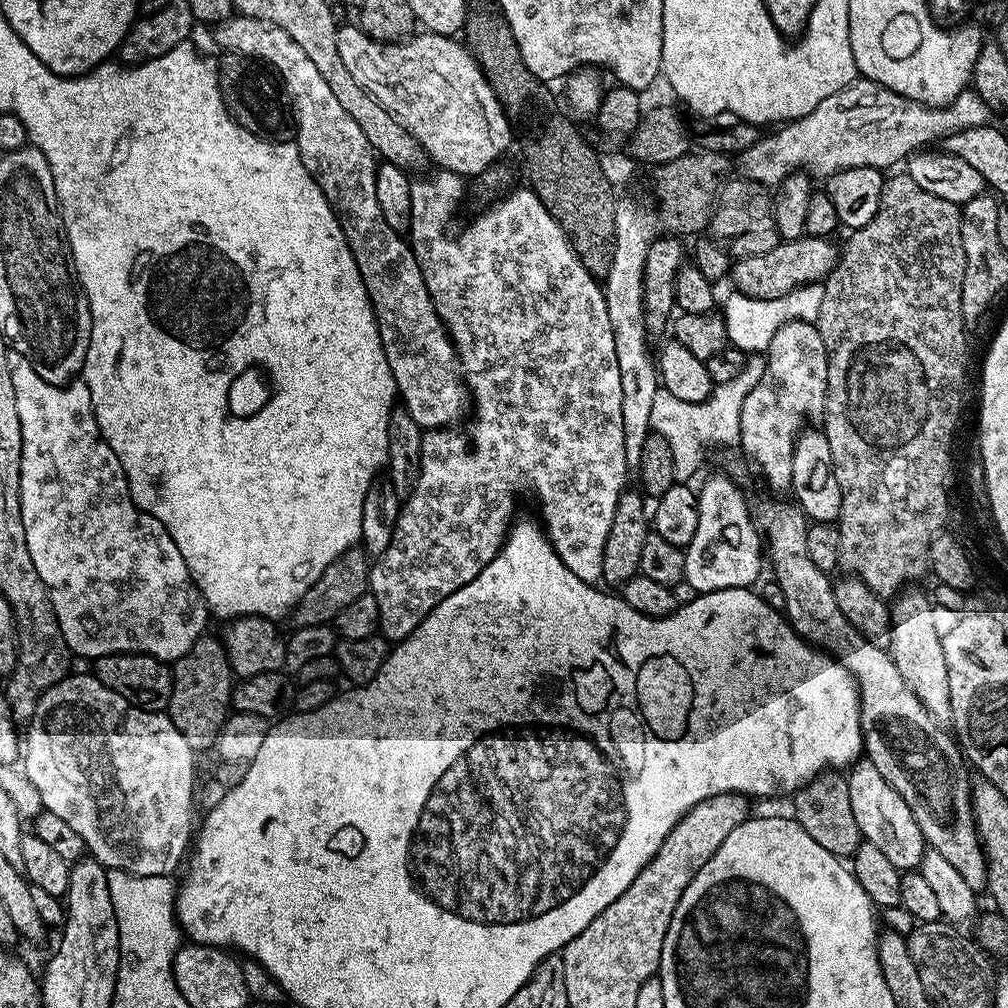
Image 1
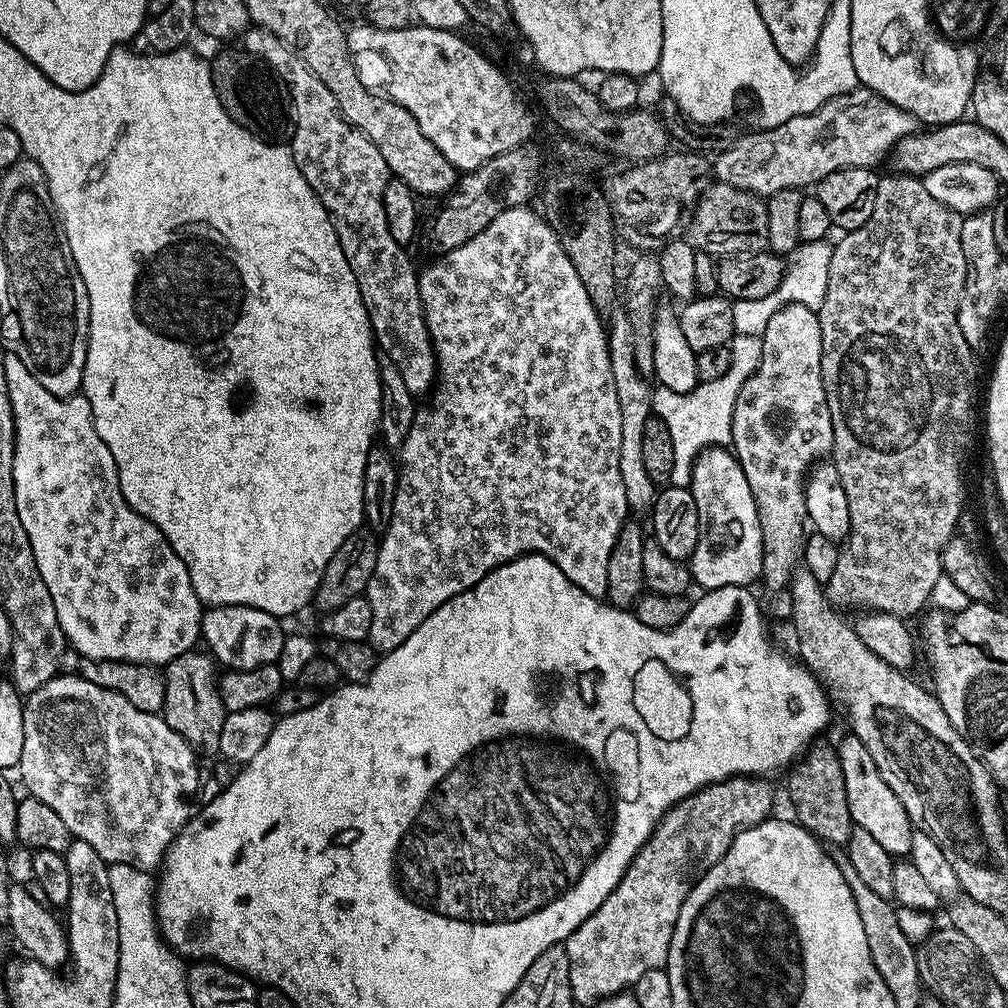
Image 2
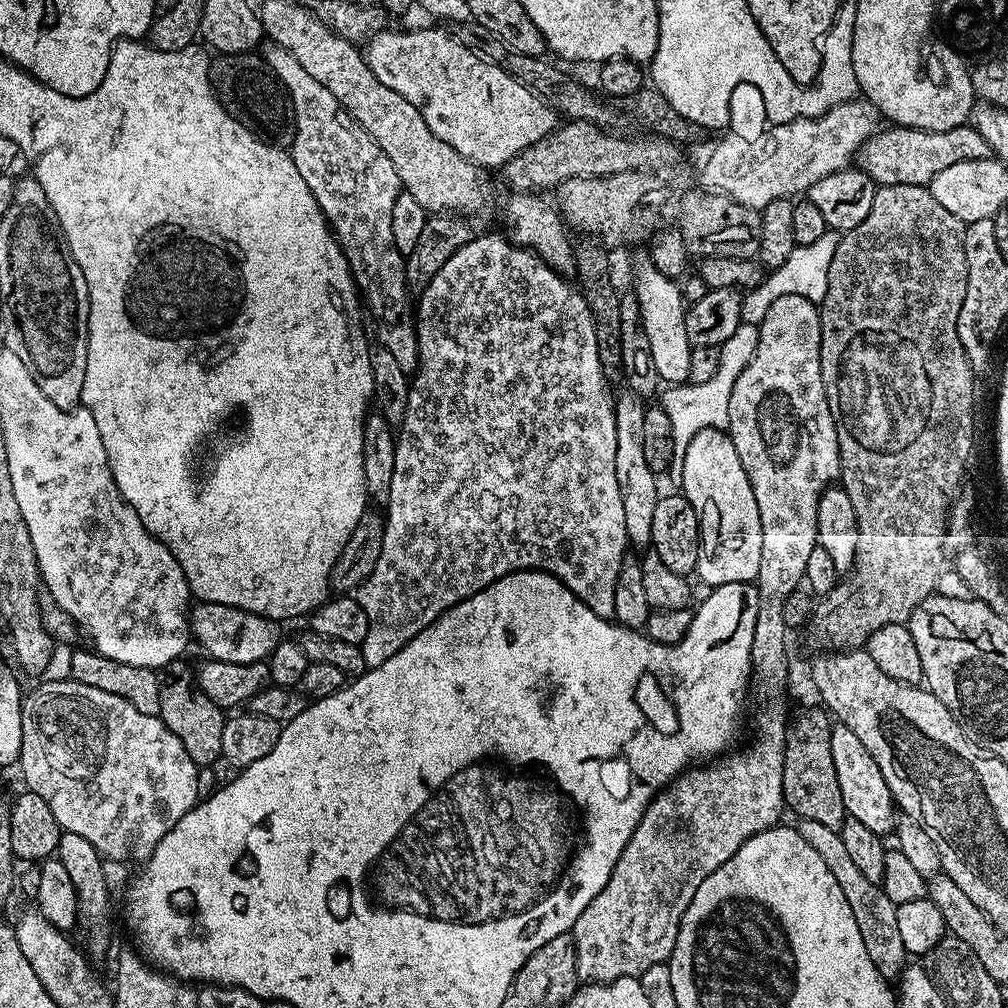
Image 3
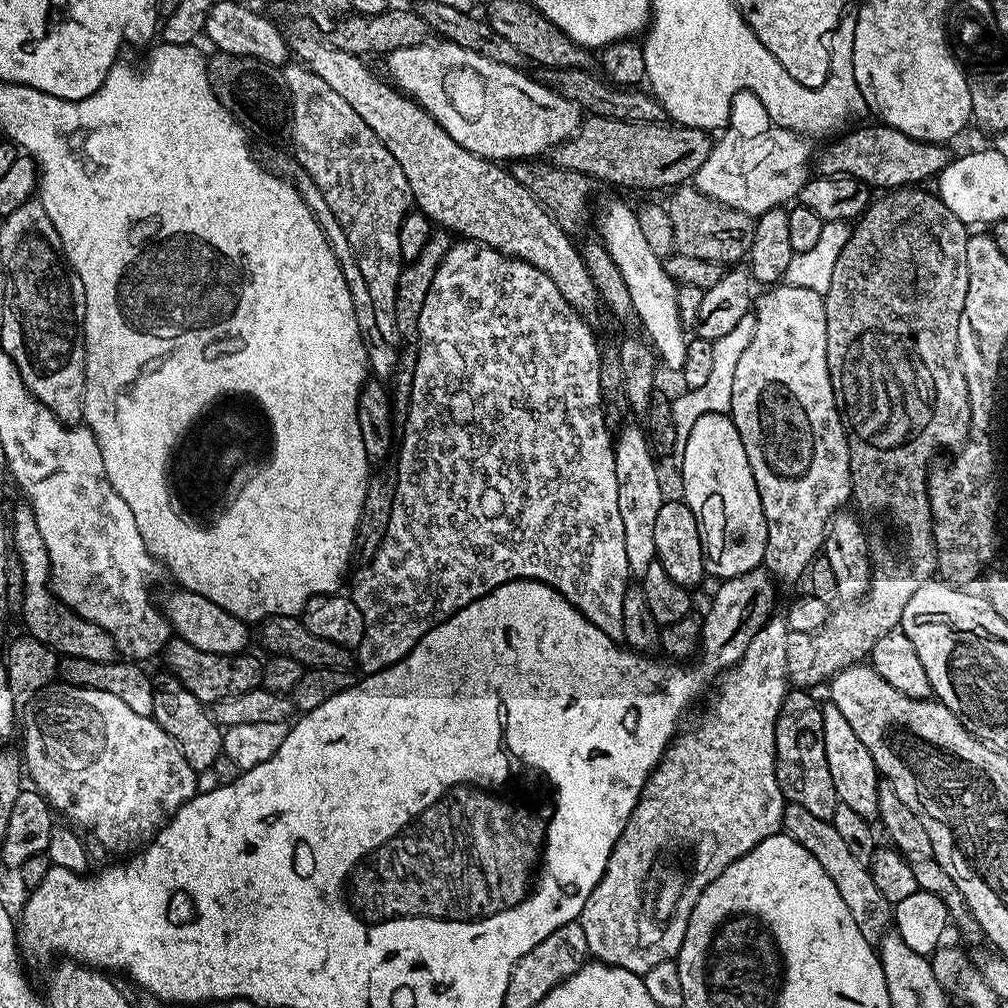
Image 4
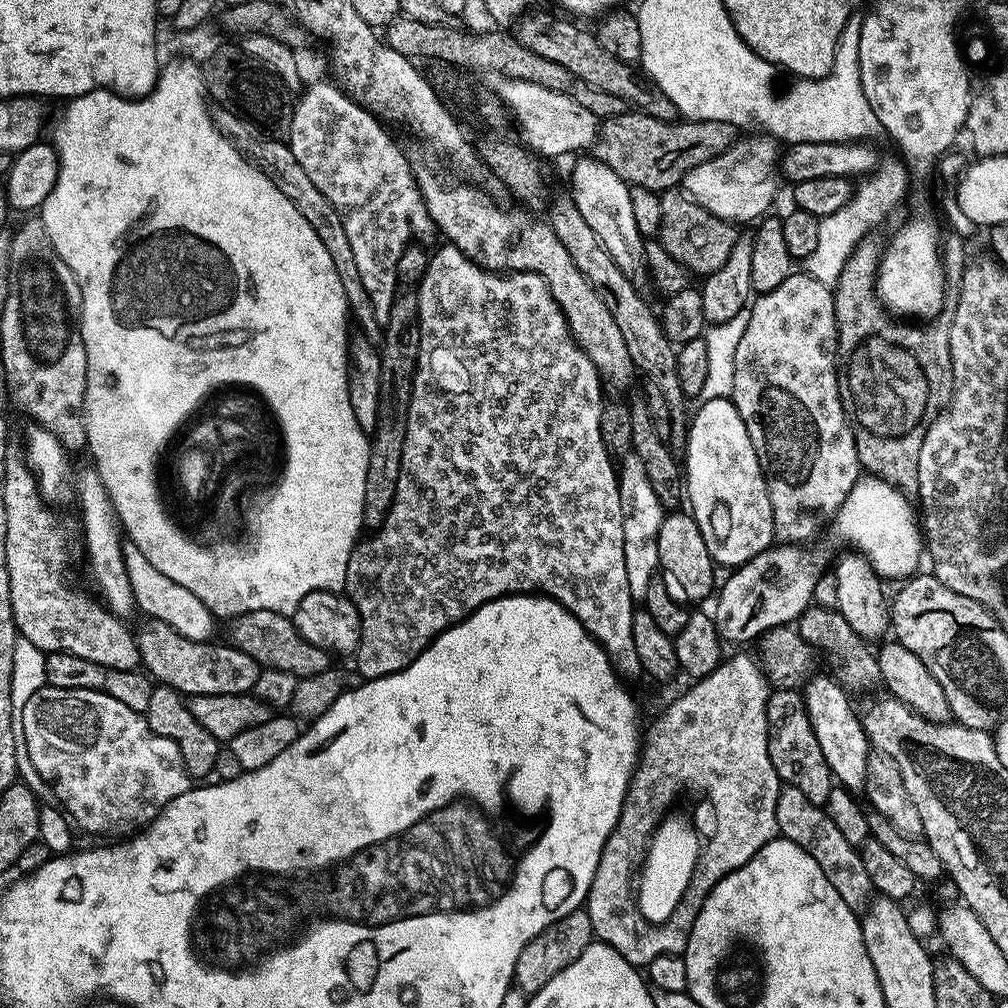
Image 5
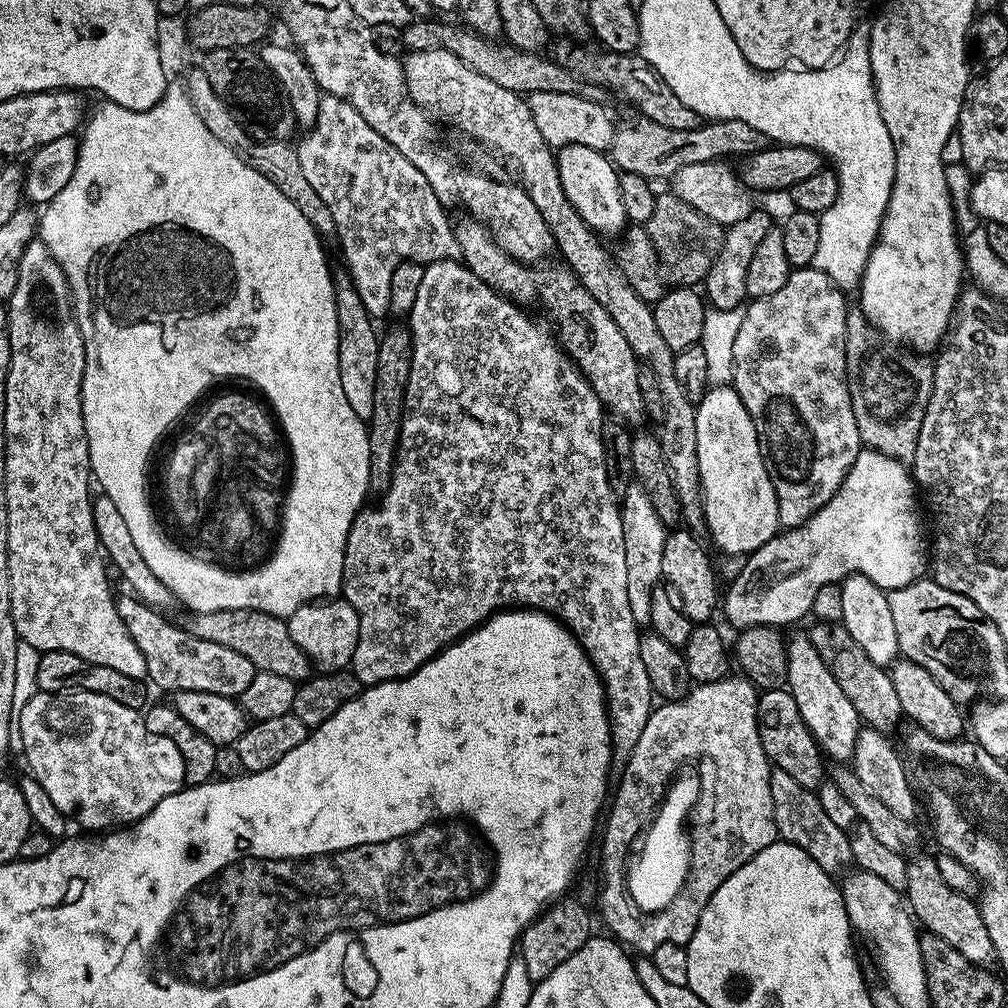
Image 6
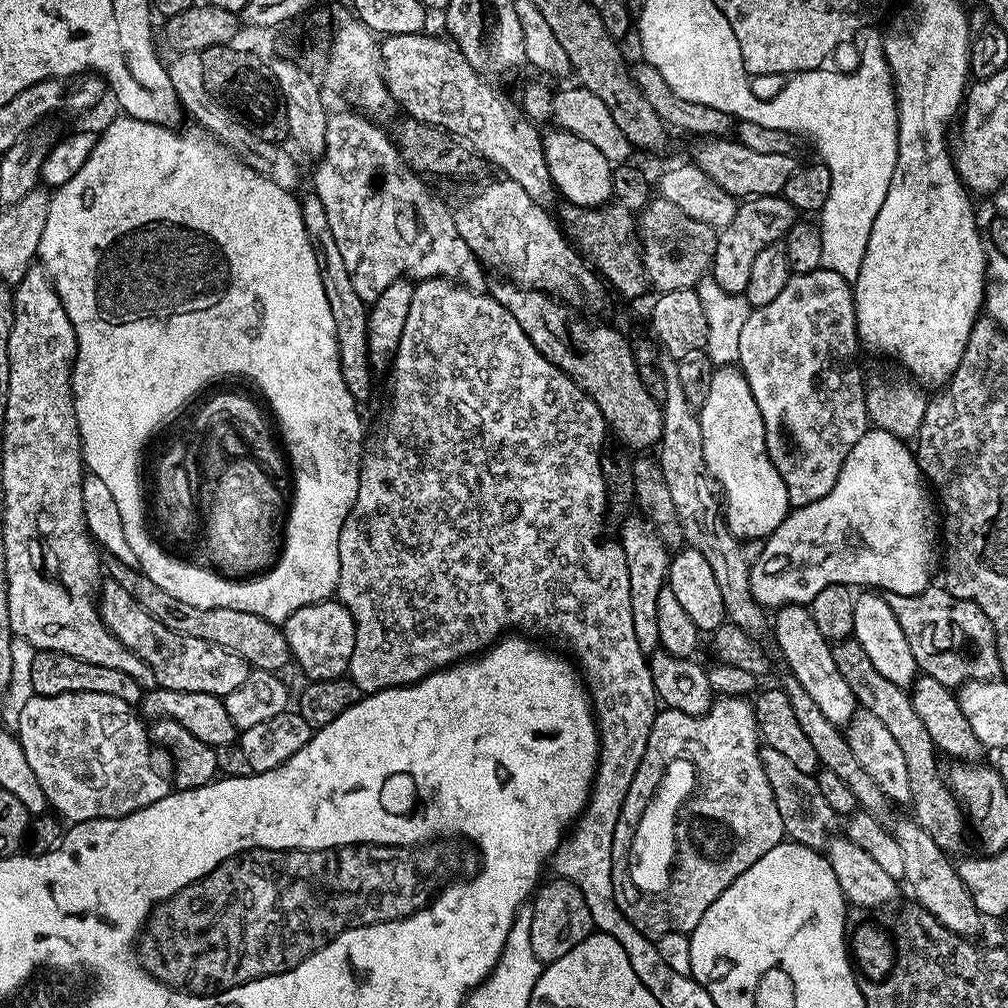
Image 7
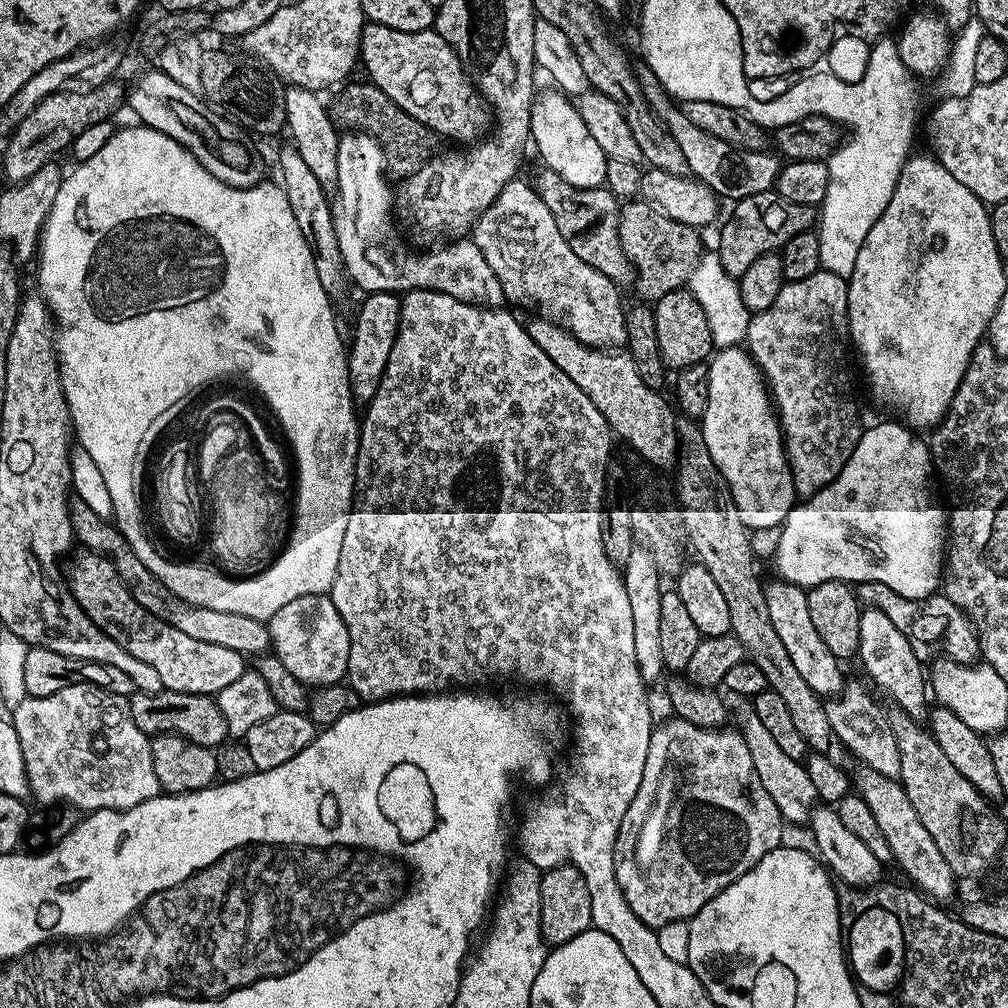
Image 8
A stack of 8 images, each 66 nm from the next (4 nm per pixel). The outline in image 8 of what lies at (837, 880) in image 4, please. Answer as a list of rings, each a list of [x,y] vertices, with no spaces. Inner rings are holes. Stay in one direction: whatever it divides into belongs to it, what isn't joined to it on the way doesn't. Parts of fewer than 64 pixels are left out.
[[[732,696],[730,700],[730,712],[736,721],[735,727],[742,734],[742,738],[746,742],[746,747],[750,749],[750,758],[754,761],[754,770],[758,770],[758,779],[762,781],[762,786],[766,786],[766,794],[770,794],[770,798],[774,798],[774,806],[778,806],[780,816],[789,825],[804,824],[807,825],[812,818],[812,810],[817,807],[818,801],[814,785],[810,783],[810,774],[806,774],[803,763],[794,758],[789,758],[785,752],[776,744],[773,736],[766,730],[766,726],[754,710],[751,699],[747,696]]]

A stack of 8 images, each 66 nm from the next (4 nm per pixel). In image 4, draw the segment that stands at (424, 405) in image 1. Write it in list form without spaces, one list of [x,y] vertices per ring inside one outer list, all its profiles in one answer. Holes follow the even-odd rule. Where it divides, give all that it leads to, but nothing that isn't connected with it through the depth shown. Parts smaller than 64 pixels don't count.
[[[288,62],[284,64],[282,71],[284,73],[284,81],[288,87],[288,93],[292,99],[292,138],[290,141],[290,148],[293,148],[291,148],[291,151],[294,153],[294,159],[301,168],[306,170],[306,174],[310,174],[314,186],[318,186],[318,190],[322,190],[322,198],[326,198],[326,206],[330,206],[330,210],[334,210],[334,218],[338,218],[342,230],[346,230],[346,238],[350,238],[350,246],[356,255],[358,270],[362,270],[362,278],[366,278],[366,287],[369,288],[374,301],[374,315],[378,318],[378,331],[381,332],[382,338],[386,338],[388,344],[399,345],[401,343],[401,338],[398,334],[396,320],[390,314],[390,309],[392,304],[396,301],[398,274],[402,267],[400,247],[398,246],[398,234],[402,226],[402,218],[414,204],[412,191],[406,182],[406,174],[402,174],[402,166],[398,166],[398,162],[394,162],[394,154],[390,154],[390,150],[386,150],[386,146],[376,137],[374,130],[370,130],[366,126],[366,122],[362,122],[362,118],[358,118],[357,112],[350,107],[350,102],[346,102],[346,98],[340,97],[332,87],[326,86],[326,82],[322,82],[322,78],[318,78],[318,74],[314,74],[307,66],[300,62]]]

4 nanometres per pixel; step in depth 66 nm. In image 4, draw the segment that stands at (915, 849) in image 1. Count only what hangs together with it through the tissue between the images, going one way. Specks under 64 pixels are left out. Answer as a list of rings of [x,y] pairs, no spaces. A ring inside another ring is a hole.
[[[828,702],[823,705],[823,710],[822,736],[826,746],[826,763],[830,766],[830,778],[834,778],[836,799],[839,803],[850,806],[850,810],[862,814],[862,818],[875,821],[880,814],[878,790],[882,777],[876,771],[874,758],[870,758],[870,750],[862,746],[862,738],[854,734],[850,722],[846,722],[846,717],[842,715],[842,710],[838,710],[838,706]]]

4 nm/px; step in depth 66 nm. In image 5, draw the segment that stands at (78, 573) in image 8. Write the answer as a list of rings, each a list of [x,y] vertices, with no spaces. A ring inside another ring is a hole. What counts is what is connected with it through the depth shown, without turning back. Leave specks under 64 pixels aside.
[[[148,620],[145,625],[134,637],[143,671],[156,684],[165,684],[191,698],[202,694],[251,693],[254,682],[258,682],[262,669],[250,654],[242,654],[242,650],[224,642],[194,642],[190,638],[182,638],[178,630],[170,630],[170,626],[157,620]]]

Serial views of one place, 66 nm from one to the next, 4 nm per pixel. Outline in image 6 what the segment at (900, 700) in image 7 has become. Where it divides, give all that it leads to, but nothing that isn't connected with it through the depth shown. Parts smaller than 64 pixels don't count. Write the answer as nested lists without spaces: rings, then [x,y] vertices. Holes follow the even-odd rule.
[[[815,621],[813,625],[806,635],[814,643],[814,648],[837,679],[838,686],[845,691],[846,698],[853,702],[861,721],[879,732],[891,733],[890,730],[897,726],[903,715],[891,673],[870,660],[866,650],[851,638],[850,632],[846,630],[843,623]]]

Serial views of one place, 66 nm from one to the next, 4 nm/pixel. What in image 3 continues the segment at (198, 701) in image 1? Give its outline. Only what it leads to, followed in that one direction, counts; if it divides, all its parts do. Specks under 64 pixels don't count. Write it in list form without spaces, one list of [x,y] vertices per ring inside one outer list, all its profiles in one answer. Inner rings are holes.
[[[181,658],[162,666],[157,672],[158,710],[160,721],[186,746],[186,754],[197,766],[211,766],[222,756],[222,730],[226,719],[225,709],[219,708],[200,688],[193,665]]]

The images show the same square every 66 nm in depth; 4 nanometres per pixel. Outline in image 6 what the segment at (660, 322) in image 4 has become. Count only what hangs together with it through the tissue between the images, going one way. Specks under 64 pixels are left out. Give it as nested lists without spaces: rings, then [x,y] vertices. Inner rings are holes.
[[[568,144],[557,151],[559,177],[570,204],[597,235],[606,237],[621,235],[628,226],[628,219],[620,194],[620,174],[615,164],[603,152],[581,144]]]

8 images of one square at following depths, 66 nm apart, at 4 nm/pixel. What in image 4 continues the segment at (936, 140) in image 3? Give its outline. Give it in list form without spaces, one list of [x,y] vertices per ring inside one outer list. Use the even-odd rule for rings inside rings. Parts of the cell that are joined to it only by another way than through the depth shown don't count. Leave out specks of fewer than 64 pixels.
[[[872,122],[869,128],[858,128],[854,132],[848,133],[841,140],[834,144],[828,144],[824,149],[817,151],[814,156],[814,168],[822,176],[853,176],[858,178],[863,184],[867,184],[869,189],[895,190],[905,186],[920,186],[931,178],[939,177],[940,171],[954,159],[953,153],[948,153],[949,149],[943,144],[931,144],[910,138],[902,134],[902,130],[894,130],[888,124]]]

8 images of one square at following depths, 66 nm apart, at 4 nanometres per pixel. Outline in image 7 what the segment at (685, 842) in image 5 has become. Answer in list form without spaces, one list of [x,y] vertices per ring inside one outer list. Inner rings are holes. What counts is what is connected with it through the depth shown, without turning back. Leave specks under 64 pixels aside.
[[[674,756],[665,763],[654,798],[651,799],[650,805],[646,806],[641,821],[635,827],[631,846],[626,850],[629,874],[627,877],[637,891],[656,895],[668,888],[675,863],[678,810],[691,796],[696,785],[696,777],[696,768],[689,757]]]

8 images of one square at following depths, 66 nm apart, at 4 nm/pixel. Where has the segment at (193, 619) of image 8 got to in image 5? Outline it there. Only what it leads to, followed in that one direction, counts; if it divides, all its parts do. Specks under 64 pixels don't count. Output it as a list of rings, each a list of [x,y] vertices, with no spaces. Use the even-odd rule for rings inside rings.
[[[271,608],[270,610],[250,610],[241,616],[231,617],[228,628],[227,643],[231,647],[242,650],[242,654],[250,654],[261,669],[274,668],[286,670],[297,678],[322,674],[322,670],[333,667],[333,657],[326,650],[314,646],[314,642],[306,642],[302,634],[294,626],[291,615]]]

